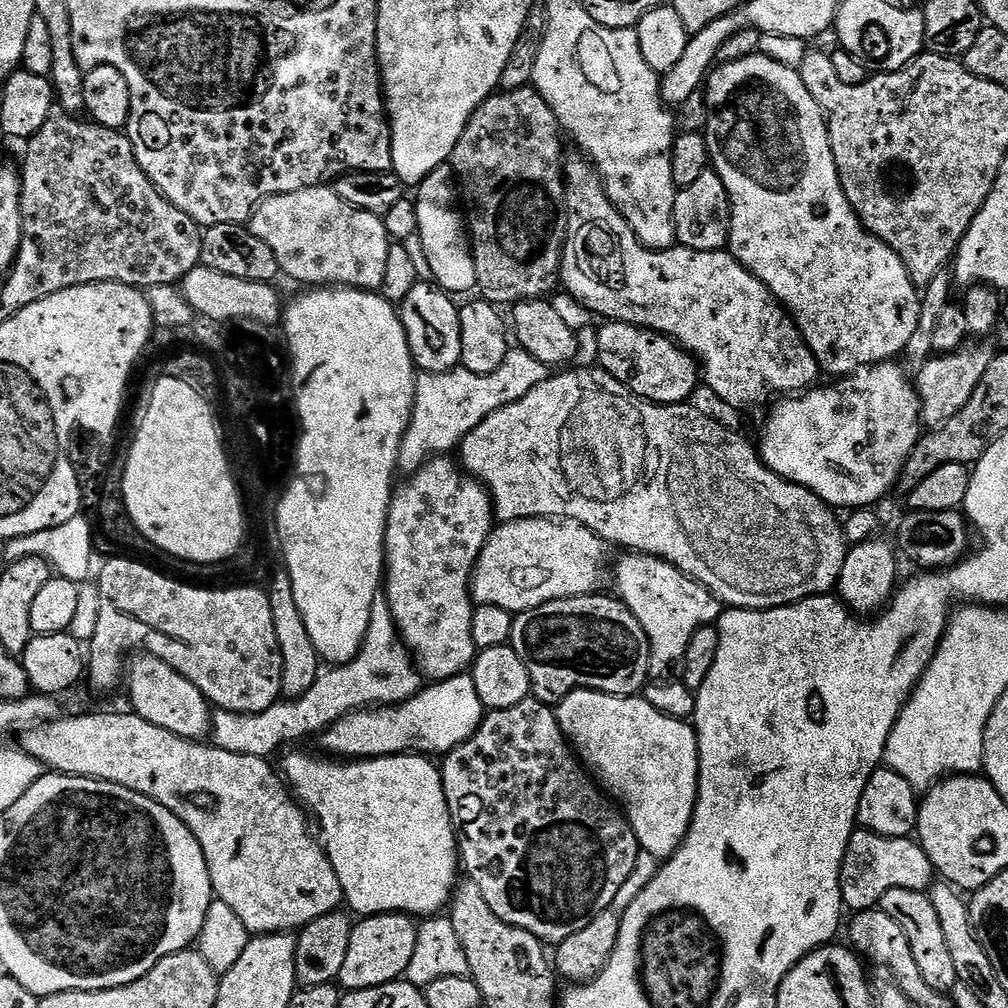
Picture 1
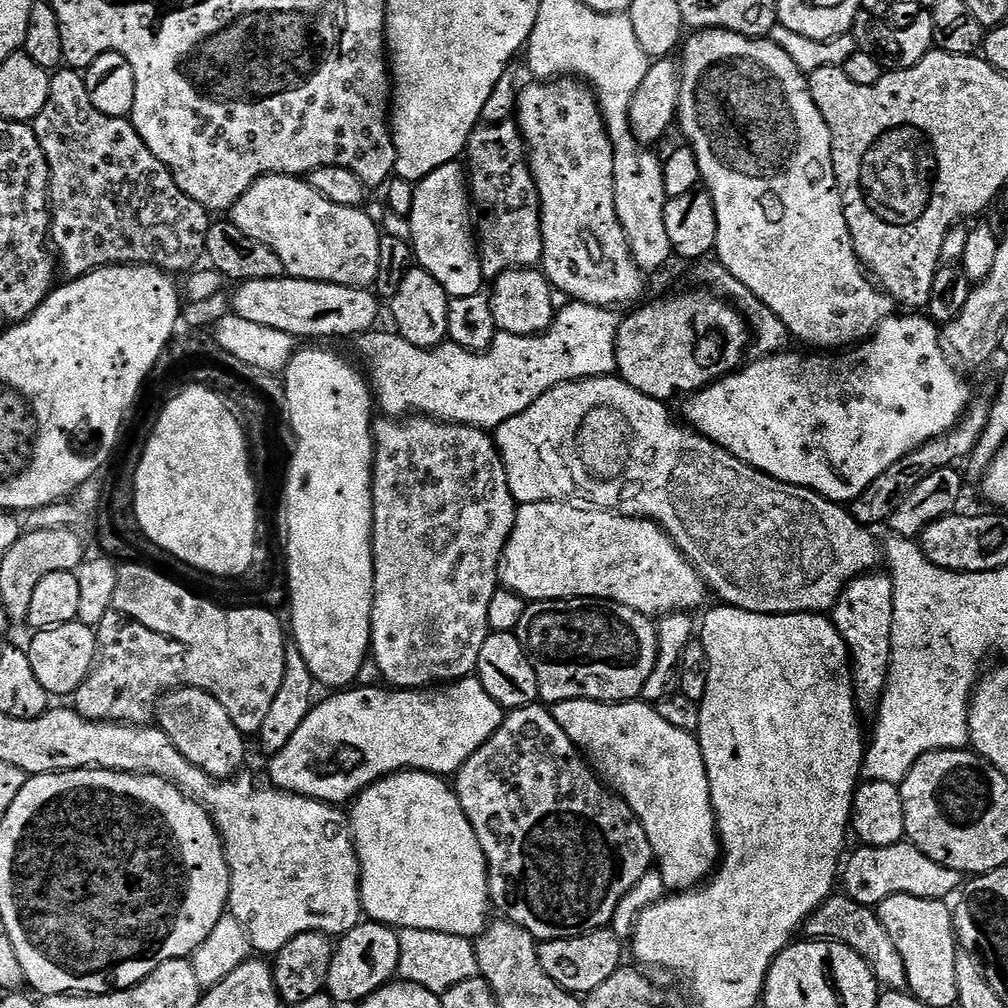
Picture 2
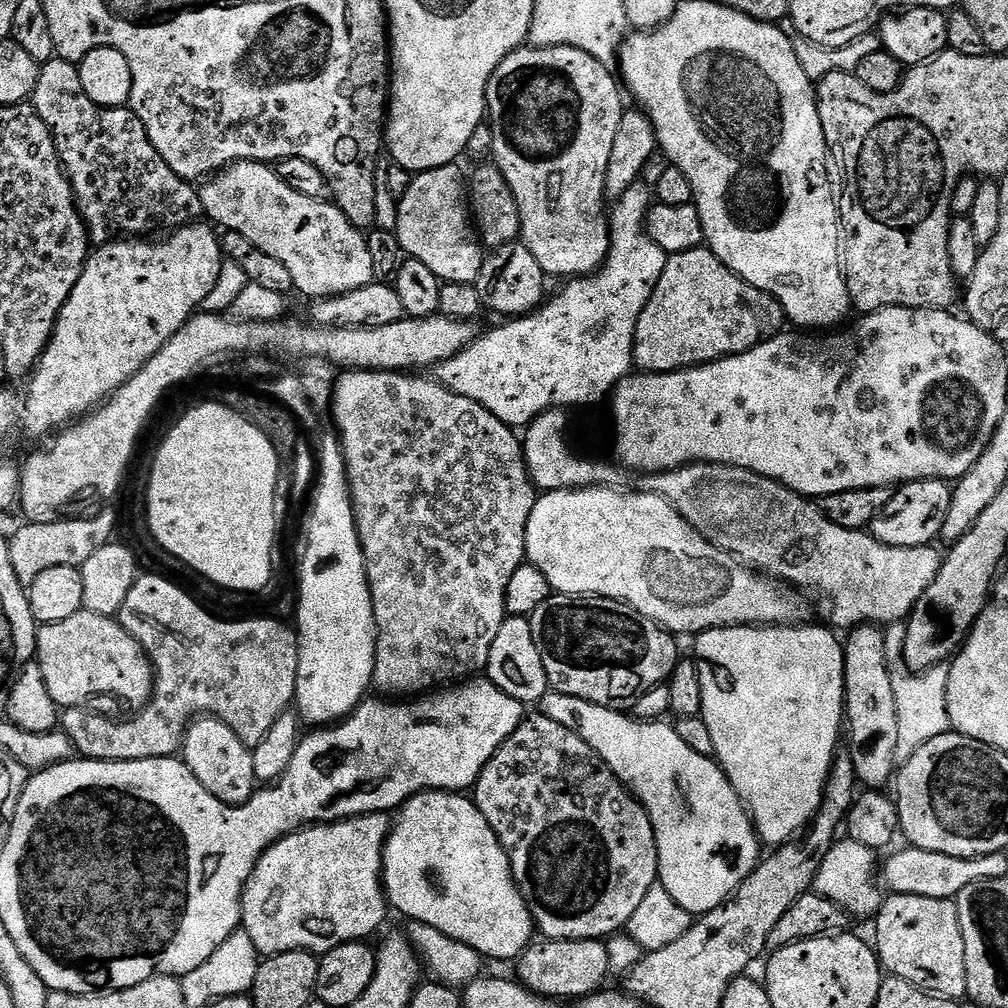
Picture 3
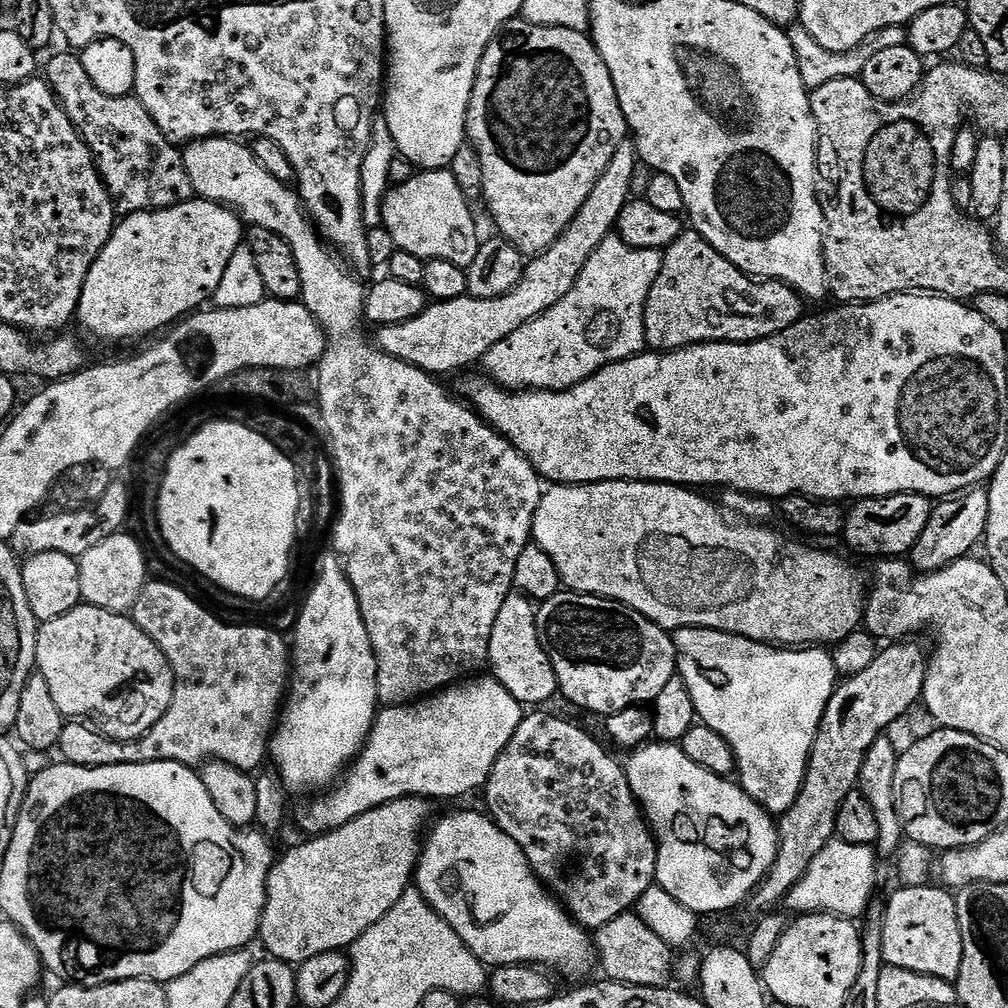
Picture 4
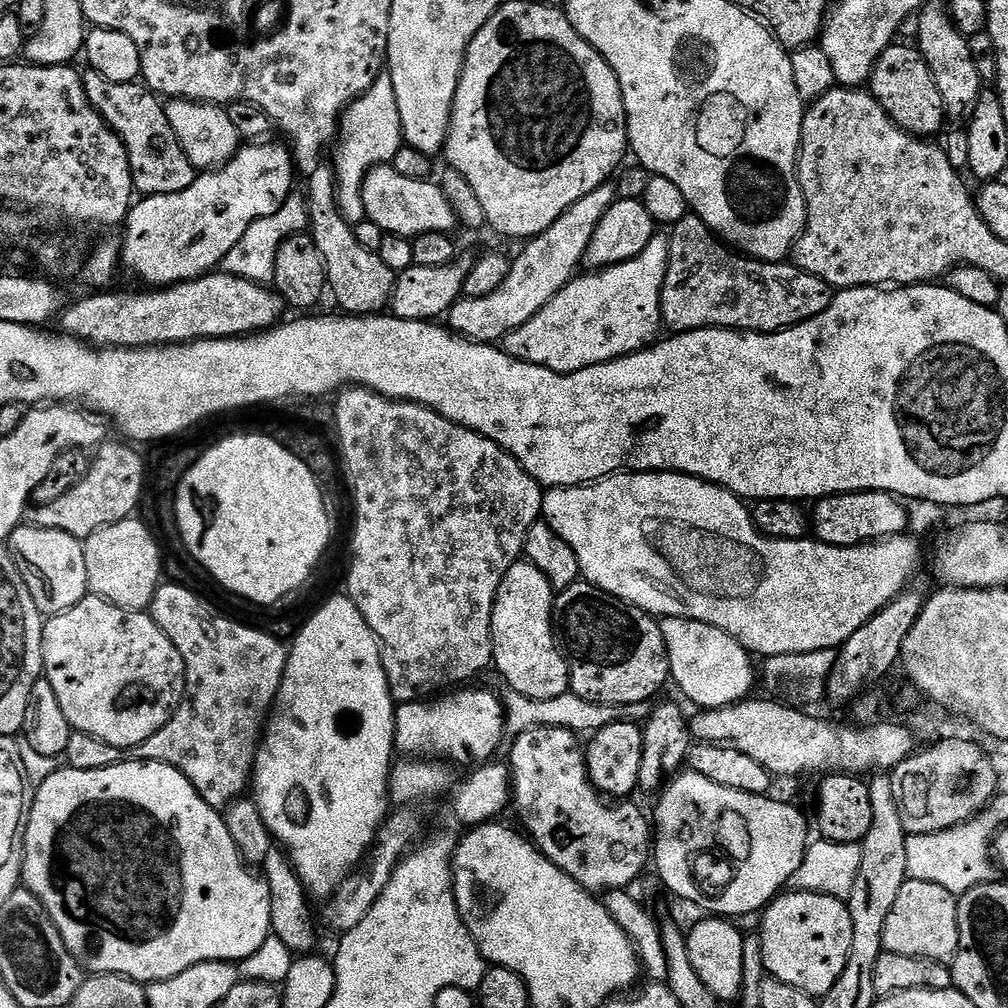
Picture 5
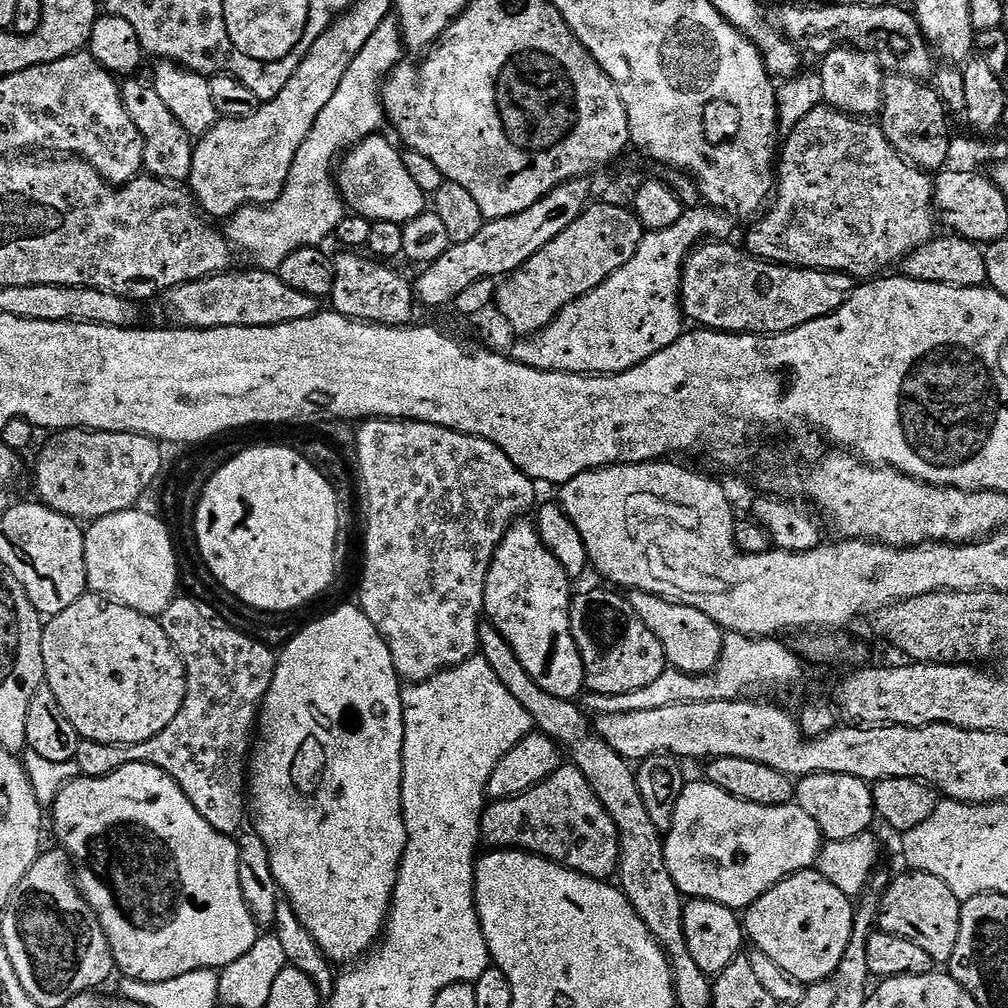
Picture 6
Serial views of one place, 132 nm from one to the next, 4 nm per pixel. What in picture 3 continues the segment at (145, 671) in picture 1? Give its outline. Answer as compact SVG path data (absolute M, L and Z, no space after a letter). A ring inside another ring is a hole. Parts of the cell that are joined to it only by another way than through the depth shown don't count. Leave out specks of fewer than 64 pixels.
M213 716L197 718L188 725L182 745L184 765L223 804L245 804L257 791L258 781L254 774L252 749L245 746L228 726Z

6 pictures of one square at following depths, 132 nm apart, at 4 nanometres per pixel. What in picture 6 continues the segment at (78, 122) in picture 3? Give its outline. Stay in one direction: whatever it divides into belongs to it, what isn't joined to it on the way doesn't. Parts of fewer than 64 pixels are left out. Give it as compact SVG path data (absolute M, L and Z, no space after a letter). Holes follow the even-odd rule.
M128 78L120 84L120 97L126 108L126 114L134 120L134 126L138 126L138 134L142 134L144 143L143 171L147 175L169 182L184 182L192 175L192 150L193 137L178 123L178 118L170 114L170 109L162 103L162 98L152 89L151 83L144 84L140 78Z

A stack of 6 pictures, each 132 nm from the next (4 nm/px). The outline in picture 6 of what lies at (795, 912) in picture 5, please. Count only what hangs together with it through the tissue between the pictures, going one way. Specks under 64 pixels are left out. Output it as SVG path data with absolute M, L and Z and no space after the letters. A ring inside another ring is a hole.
M818 870L795 872L792 876L785 876L782 882L778 882L766 894L762 894L762 898L755 900L743 913L742 923L747 939L752 944L751 947L757 952L766 954L766 958L770 958L770 962L775 962L782 970L786 970L786 974L790 974L790 978L798 978L798 982L802 982L805 986L809 984L823 984L835 977L838 966L842 962L842 954L846 954L846 946L850 946L852 927L854 926L854 904L850 897L842 894L842 890L838 890L838 886L831 884Z

